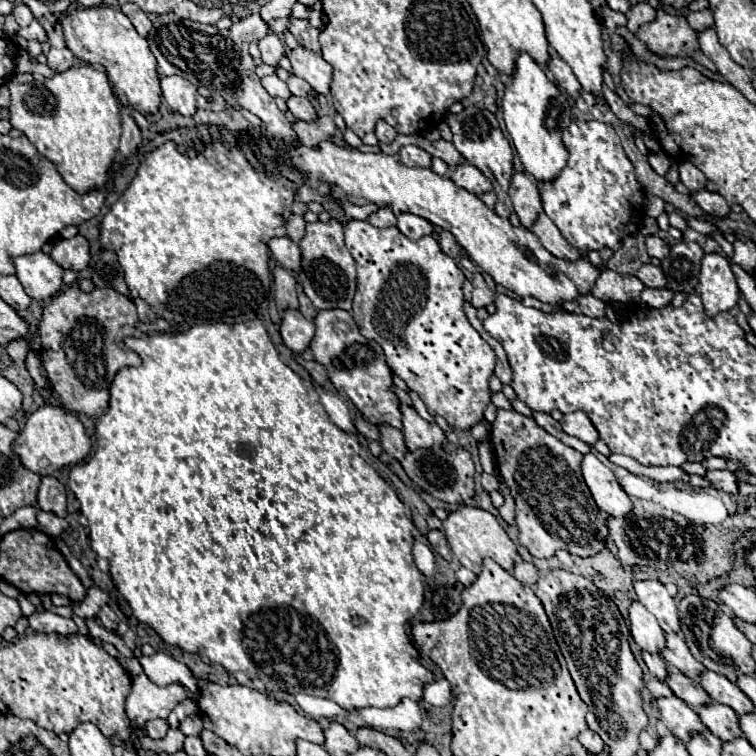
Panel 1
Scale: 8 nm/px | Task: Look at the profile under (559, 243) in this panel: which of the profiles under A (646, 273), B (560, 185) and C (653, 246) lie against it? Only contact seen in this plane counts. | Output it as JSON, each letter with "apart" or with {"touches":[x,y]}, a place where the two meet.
{"A":"apart","B":{"touches":[562,233]},"C":"apart"}

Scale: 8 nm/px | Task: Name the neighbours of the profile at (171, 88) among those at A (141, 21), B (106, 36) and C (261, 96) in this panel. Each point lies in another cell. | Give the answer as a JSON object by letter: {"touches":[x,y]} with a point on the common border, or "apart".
{"A":"apart","B":{"touches":[160,87]},"C":{"touches":[182,77]}}

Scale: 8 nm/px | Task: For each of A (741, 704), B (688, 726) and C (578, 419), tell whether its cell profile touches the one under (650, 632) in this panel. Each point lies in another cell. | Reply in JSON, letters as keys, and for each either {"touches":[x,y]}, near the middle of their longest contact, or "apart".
{"A":"apart","B":"apart","C":"apart"}

